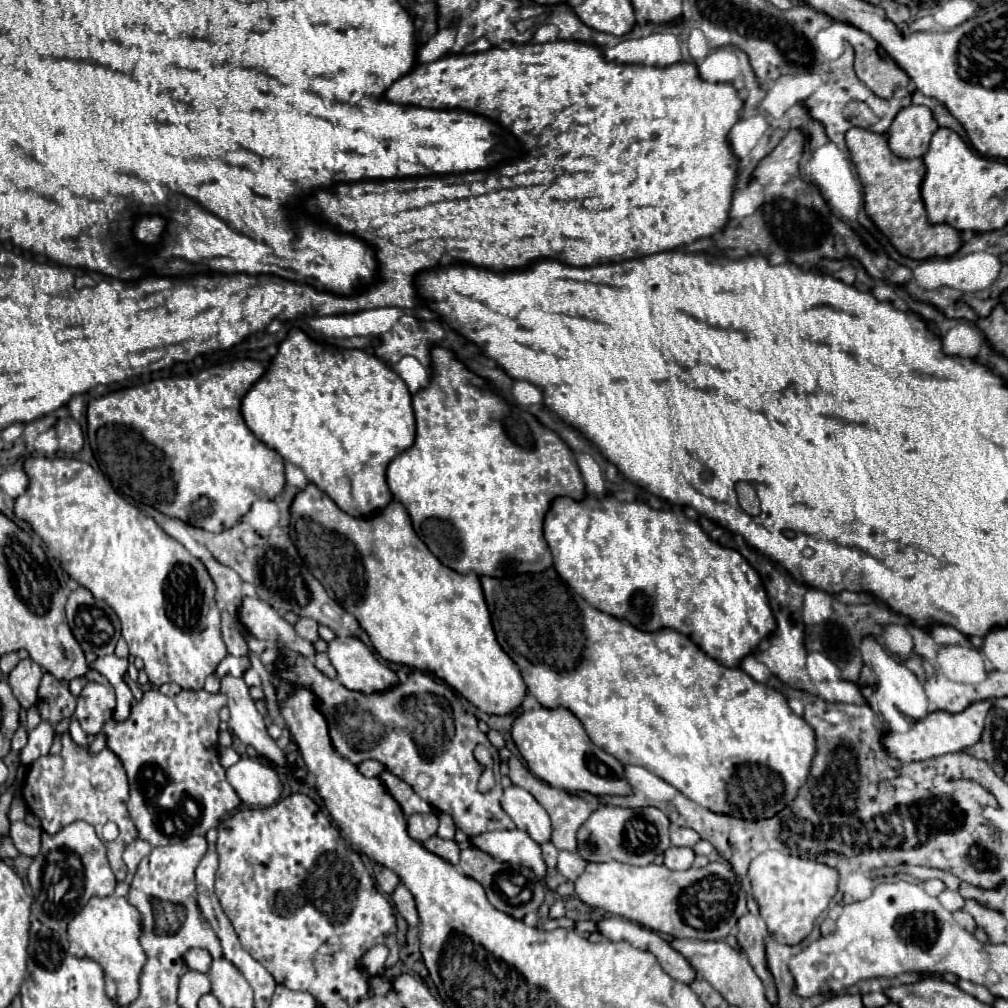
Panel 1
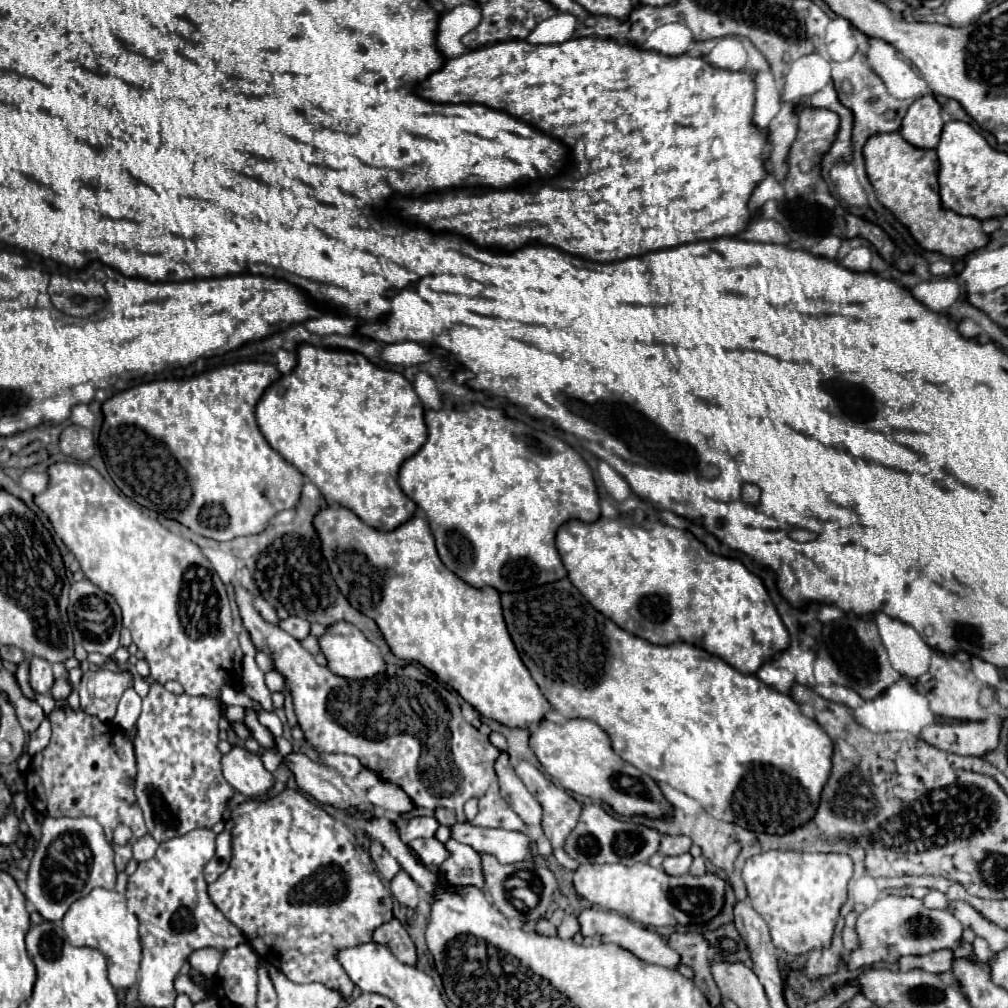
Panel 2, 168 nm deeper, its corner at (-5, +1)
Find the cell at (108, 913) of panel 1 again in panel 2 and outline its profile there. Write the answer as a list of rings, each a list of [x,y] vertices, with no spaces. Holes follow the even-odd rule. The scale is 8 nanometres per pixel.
[[[101,888],[81,898],[81,902],[75,902],[63,918],[63,928],[71,946],[95,948],[109,960],[109,982],[117,990],[129,990],[137,982],[137,970],[141,964],[141,938],[137,926],[137,916],[127,908],[125,896]]]

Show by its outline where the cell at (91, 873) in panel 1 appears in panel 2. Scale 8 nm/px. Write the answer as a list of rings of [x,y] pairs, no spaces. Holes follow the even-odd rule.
[[[43,818],[41,840],[31,858],[27,876],[27,900],[49,922],[61,922],[69,906],[85,898],[93,888],[115,888],[113,848],[105,840],[103,828],[95,818]],[[59,864],[59,870],[57,870]]]

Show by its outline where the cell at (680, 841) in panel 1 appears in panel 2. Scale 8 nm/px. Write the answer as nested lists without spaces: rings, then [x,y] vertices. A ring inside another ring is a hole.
[[[665,836],[661,842],[661,854],[665,856],[677,856],[683,852],[689,852],[693,840],[689,836]]]

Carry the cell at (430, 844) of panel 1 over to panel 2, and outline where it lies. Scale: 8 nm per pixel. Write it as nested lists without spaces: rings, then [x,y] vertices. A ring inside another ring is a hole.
[[[435,836],[427,838],[427,840],[425,838],[413,840],[409,844],[411,844],[411,848],[415,850],[415,854],[421,858],[421,862],[425,866],[441,866],[449,858],[449,850]]]

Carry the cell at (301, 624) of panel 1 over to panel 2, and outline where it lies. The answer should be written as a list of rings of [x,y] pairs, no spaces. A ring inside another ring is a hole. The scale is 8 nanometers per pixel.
[[[289,616],[287,620],[281,620],[279,628],[283,628],[287,634],[291,634],[297,640],[307,638],[309,632],[311,632],[311,624],[307,620],[303,620],[303,618],[297,618],[297,616]]]

